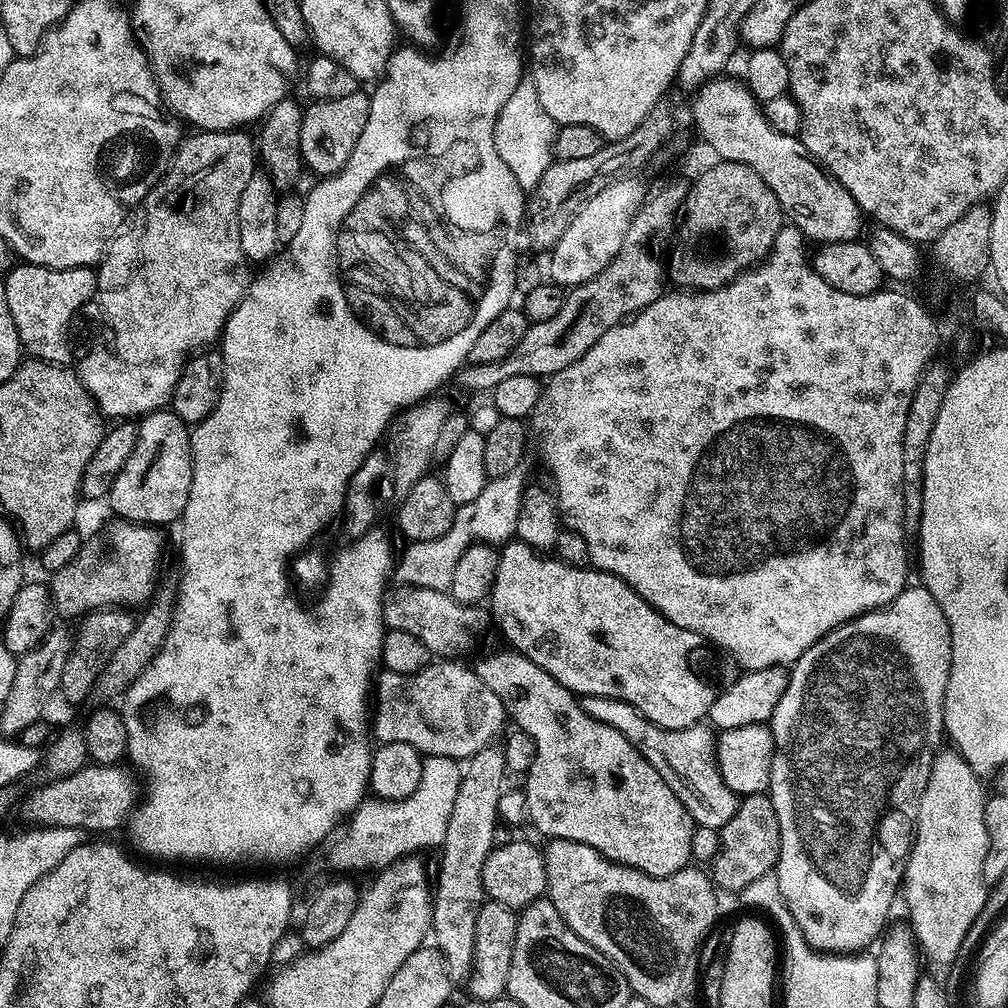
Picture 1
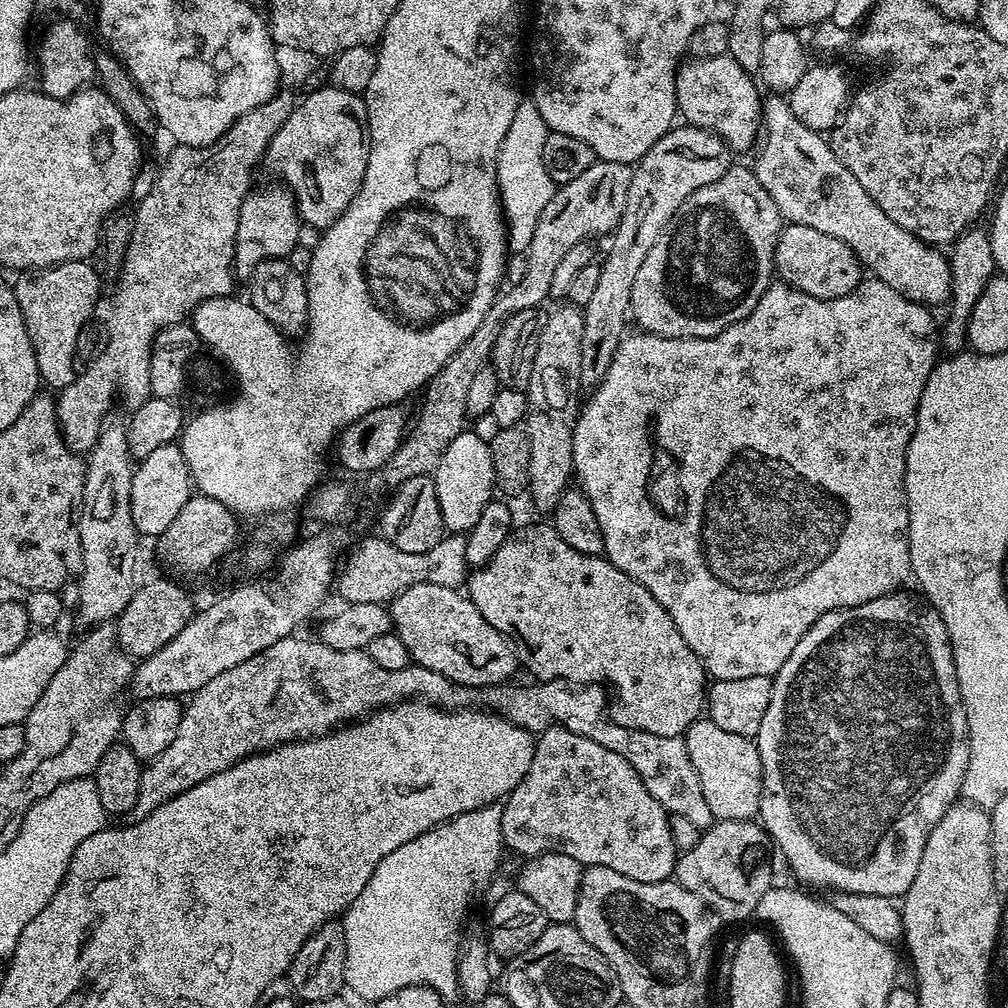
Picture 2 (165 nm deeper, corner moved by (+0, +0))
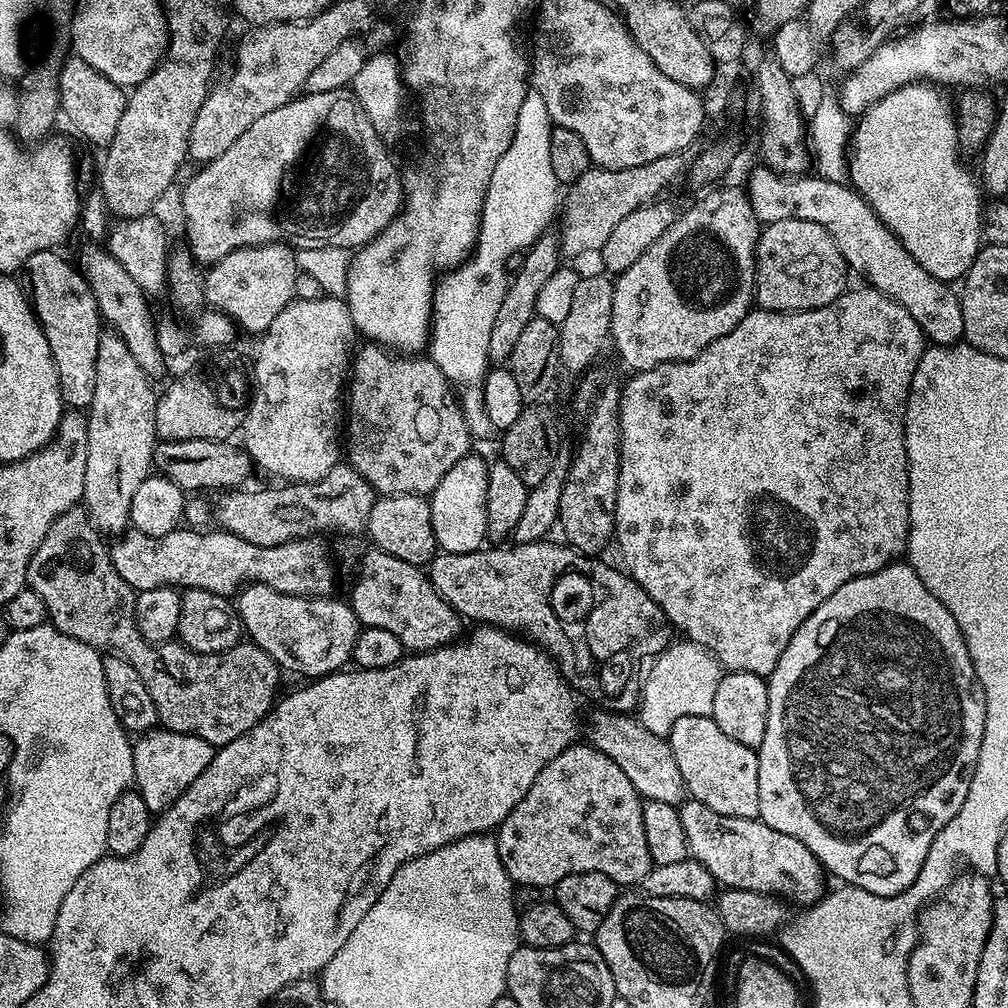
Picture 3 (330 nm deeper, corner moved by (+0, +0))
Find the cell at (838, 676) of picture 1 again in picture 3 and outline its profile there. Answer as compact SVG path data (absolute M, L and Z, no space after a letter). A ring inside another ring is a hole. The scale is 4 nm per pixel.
M893 562L874 574L859 576L838 586L838 590L798 626L767 681L766 738L762 738L758 749L759 819L764 820L766 826L774 826L774 830L782 830L782 834L790 834L790 838L798 838L825 870L840 879L837 881L875 896L896 896L905 892L914 878L918 878L926 854L930 854L930 842L934 842L938 830L942 830L942 826L958 814L962 802L966 802L966 790L970 790L970 778L976 769L986 730L986 694L978 682L962 630L958 630L958 622L954 622L954 614L922 586L922 578L918 578L911 564Z

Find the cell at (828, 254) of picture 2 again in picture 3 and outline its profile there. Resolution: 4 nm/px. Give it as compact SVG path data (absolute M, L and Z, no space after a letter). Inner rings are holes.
M786 218L763 225L756 243L756 290L754 300L765 312L805 312L834 302L846 290L844 279L850 276L834 238L814 222Z

